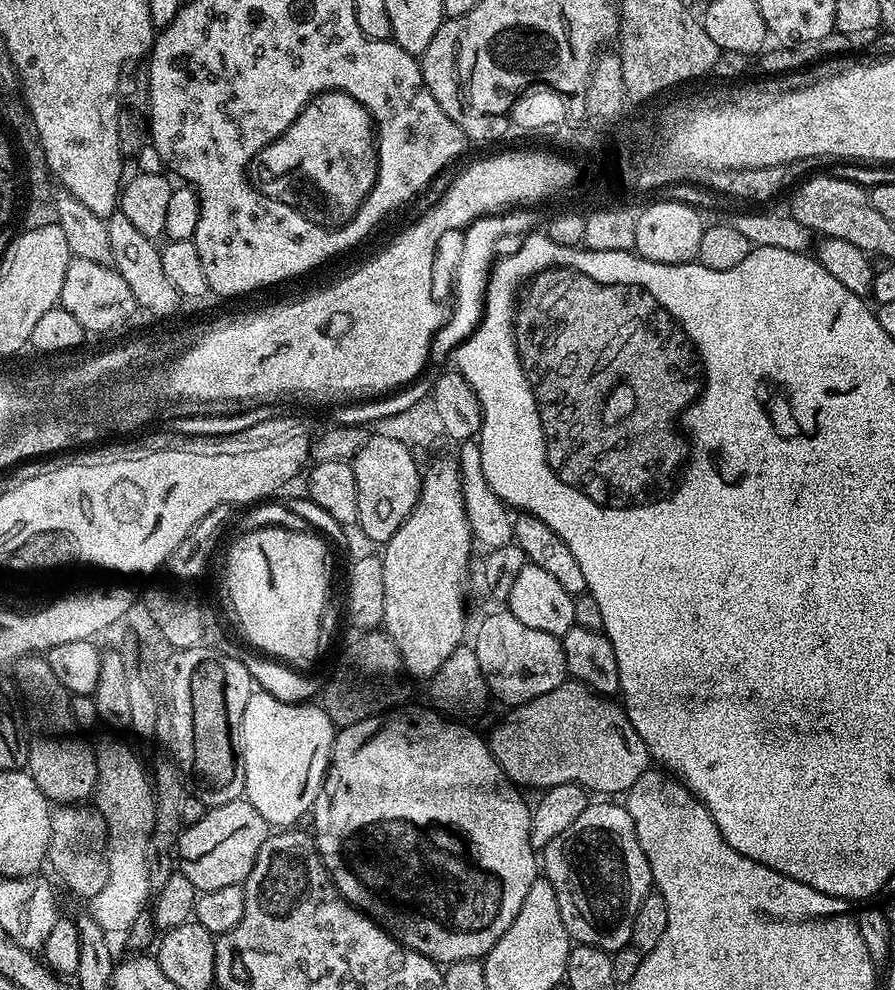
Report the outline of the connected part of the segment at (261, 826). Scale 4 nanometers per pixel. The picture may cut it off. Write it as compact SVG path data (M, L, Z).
M247 798L209 807L198 822L187 825L180 833L176 843L178 870L194 882L197 893L243 885L269 834L270 826Z

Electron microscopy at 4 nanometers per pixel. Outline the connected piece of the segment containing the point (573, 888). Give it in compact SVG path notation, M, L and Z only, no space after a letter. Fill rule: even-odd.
M589 803L588 808L578 814L578 819L569 828L562 830L554 842L544 847L542 872L550 886L554 886L562 922L576 944L589 944L609 954L631 945L634 914L638 914L638 906L642 906L642 898L648 896L653 883L650 862L638 842L634 822L623 803Z

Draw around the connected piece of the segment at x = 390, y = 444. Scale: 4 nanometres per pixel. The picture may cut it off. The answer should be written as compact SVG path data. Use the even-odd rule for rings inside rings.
M372 434L351 461L354 482L358 482L356 524L364 531L365 538L373 540L377 546L387 544L394 534L398 534L398 526L406 522L410 510L414 510L420 500L422 468L416 465L412 456L415 456L413 449L402 442Z

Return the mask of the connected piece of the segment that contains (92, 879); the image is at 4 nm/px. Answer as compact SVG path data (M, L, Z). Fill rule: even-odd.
M61 804L52 808L50 818L50 842L47 863L52 864L56 876L84 902L106 886L108 877L108 831L102 814L95 807L80 804Z

